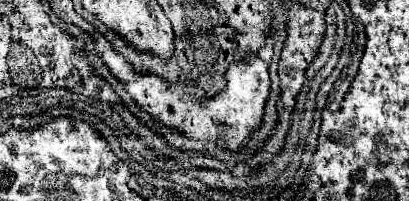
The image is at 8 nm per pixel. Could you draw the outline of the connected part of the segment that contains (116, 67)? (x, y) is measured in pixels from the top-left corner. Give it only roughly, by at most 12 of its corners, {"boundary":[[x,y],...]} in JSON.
{"boundary":[[105,37],[111,75],[139,109],[189,139],[243,151],[271,79],[259,57],[227,71],[203,105],[191,87],[135,75]]}

